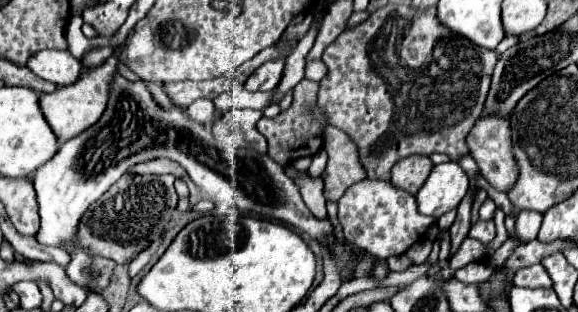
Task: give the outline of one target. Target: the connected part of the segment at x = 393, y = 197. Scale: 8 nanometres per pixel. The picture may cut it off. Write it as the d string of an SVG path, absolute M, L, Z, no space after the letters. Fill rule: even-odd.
M369 178L347 188L345 196L339 198L337 208L339 208L337 218L343 228L345 238L351 244L375 254L377 258L385 258L385 260L389 256L403 254L413 242L423 238L425 230L433 222L437 222L437 218L423 216L417 212L415 196L407 194L405 190L395 188L391 182L369 180Z

